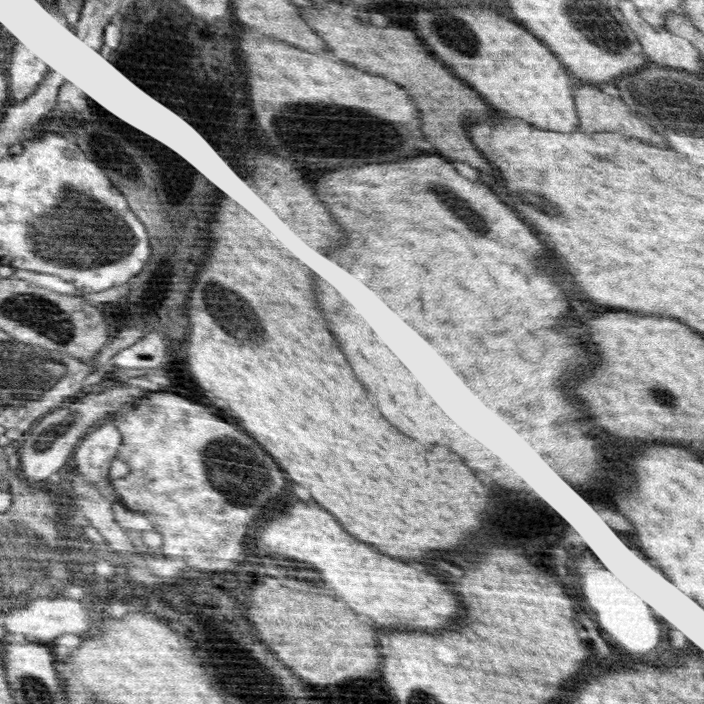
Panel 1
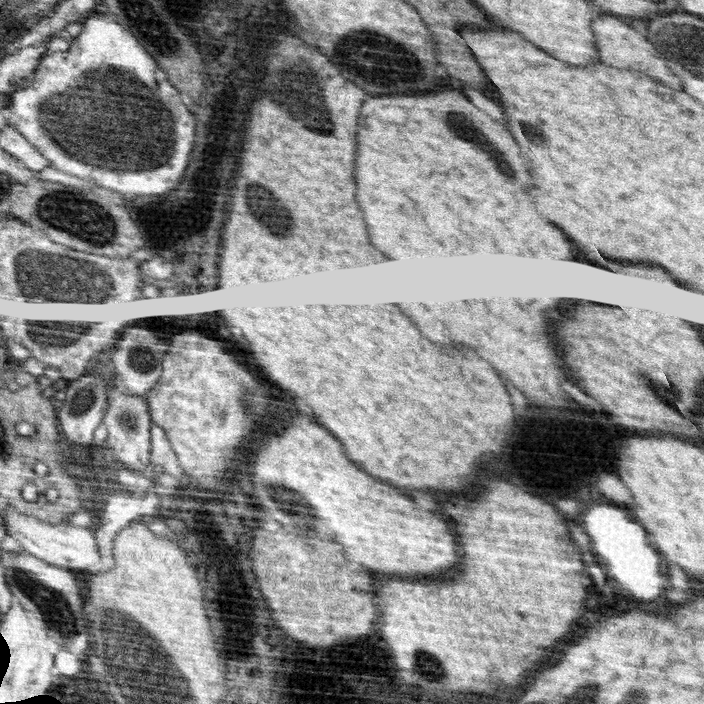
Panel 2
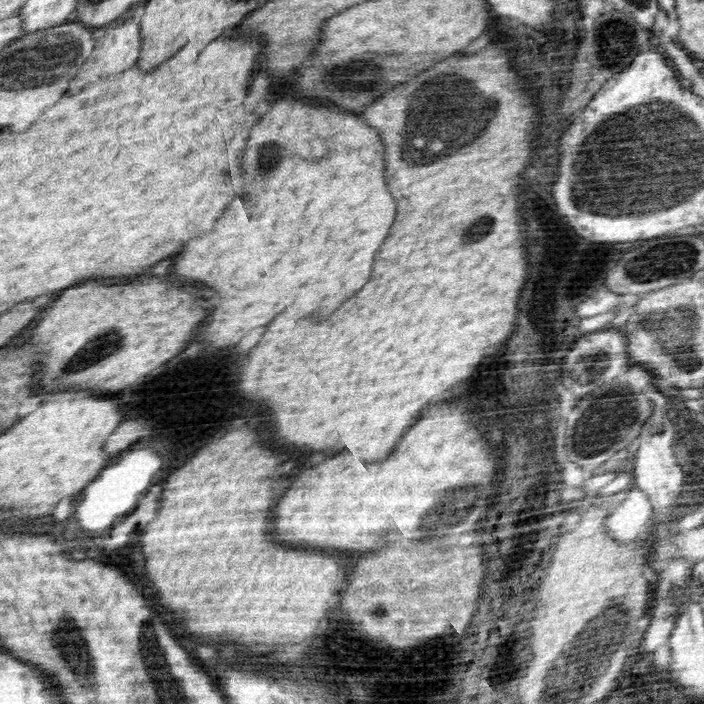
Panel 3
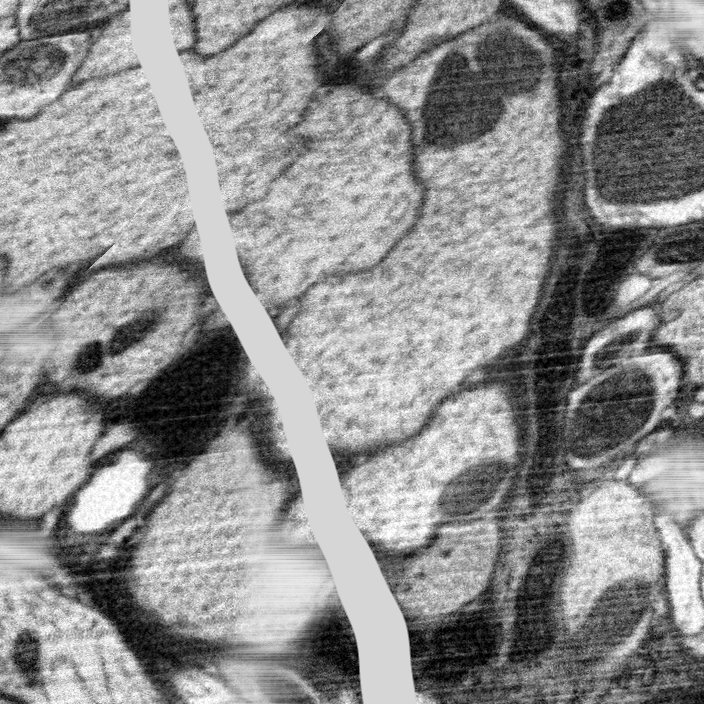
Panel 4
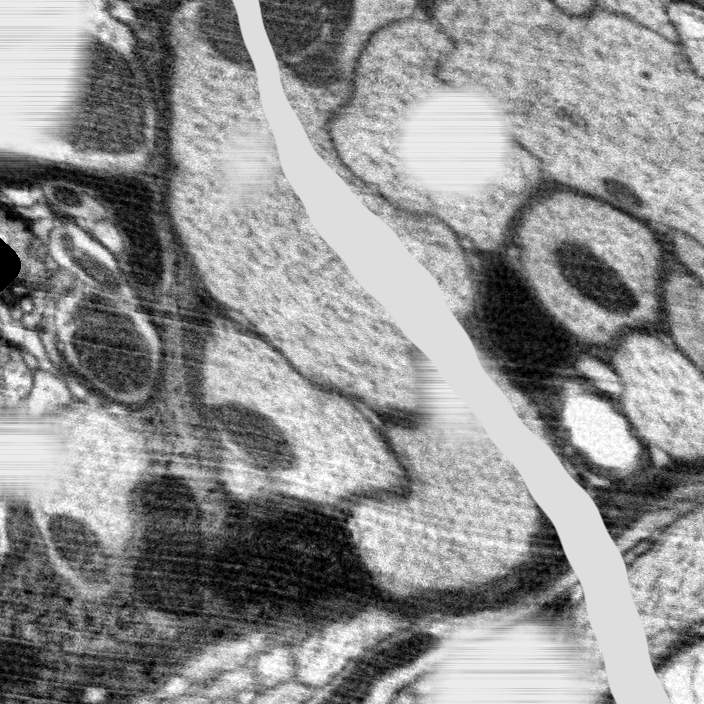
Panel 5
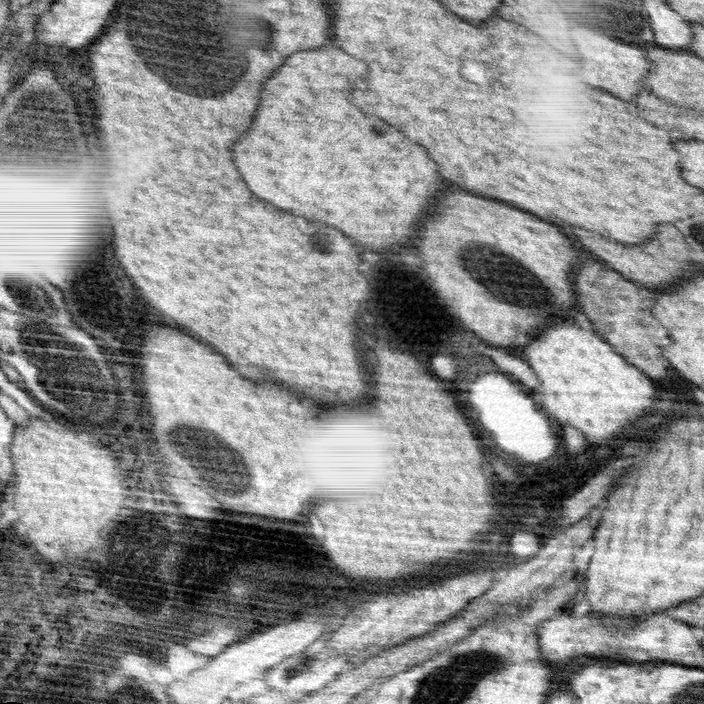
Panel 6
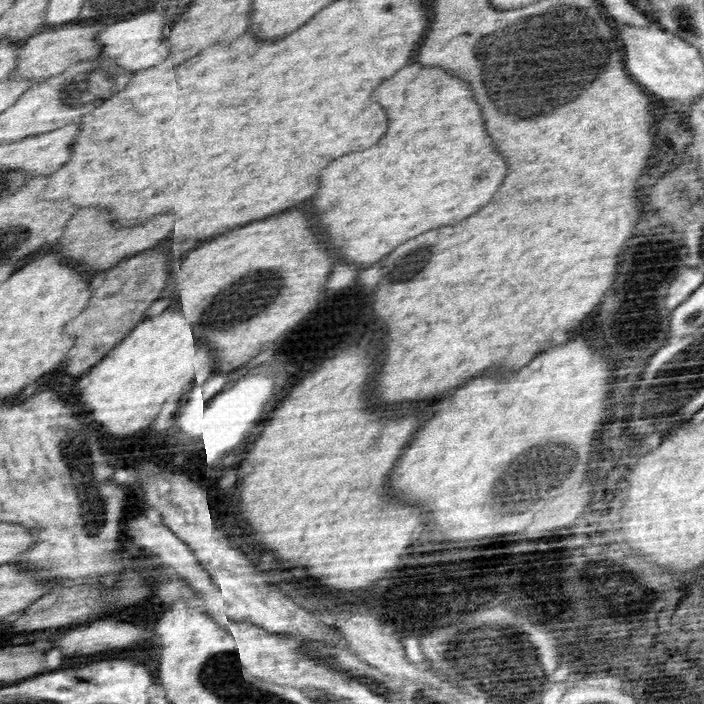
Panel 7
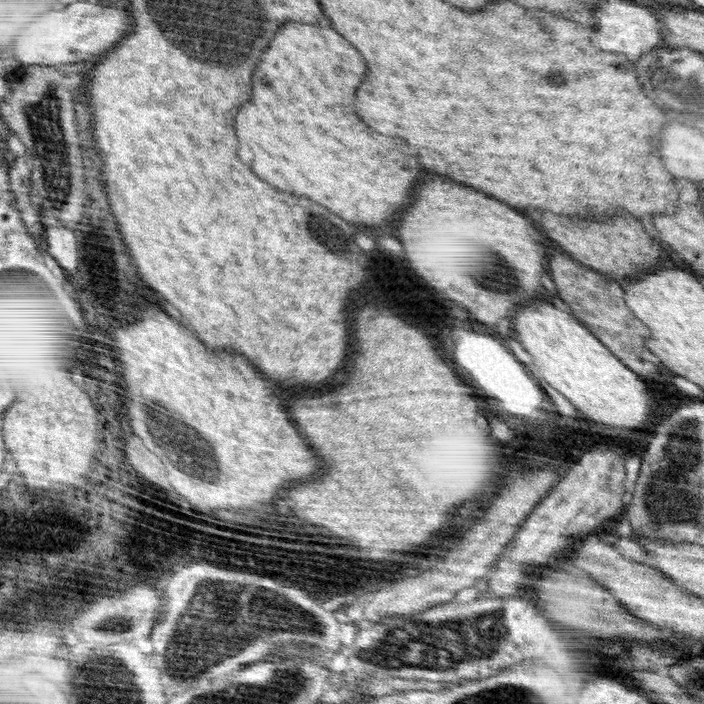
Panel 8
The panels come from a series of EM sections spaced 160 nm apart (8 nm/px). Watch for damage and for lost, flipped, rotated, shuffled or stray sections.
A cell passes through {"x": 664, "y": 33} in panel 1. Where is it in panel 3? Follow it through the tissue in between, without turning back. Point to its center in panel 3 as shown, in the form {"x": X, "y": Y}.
{"x": 55, "y": 0}

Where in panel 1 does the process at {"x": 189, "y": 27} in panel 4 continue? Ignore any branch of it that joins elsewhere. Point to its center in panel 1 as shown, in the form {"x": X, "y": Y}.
{"x": 595, "y": 111}

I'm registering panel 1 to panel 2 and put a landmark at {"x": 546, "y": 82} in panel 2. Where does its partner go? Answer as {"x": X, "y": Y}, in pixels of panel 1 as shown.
{"x": 523, "y": 141}

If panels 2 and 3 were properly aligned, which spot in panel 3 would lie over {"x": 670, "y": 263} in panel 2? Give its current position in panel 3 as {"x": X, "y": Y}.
{"x": 39, "y": 294}

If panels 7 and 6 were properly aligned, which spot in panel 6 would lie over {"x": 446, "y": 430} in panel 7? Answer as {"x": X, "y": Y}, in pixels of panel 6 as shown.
{"x": 277, "y": 400}

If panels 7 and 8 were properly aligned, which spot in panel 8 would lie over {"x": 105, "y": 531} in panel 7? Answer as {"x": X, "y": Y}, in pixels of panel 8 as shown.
{"x": 637, "y": 561}

